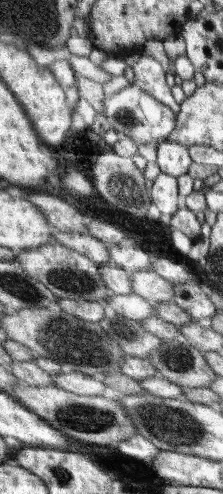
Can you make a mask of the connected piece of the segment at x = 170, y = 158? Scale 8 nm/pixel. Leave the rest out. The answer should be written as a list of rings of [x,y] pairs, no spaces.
[[[160,141],[156,144],[156,152],[159,170],[171,177],[177,178],[179,175],[185,175],[192,163],[187,153],[188,149],[173,141]]]

